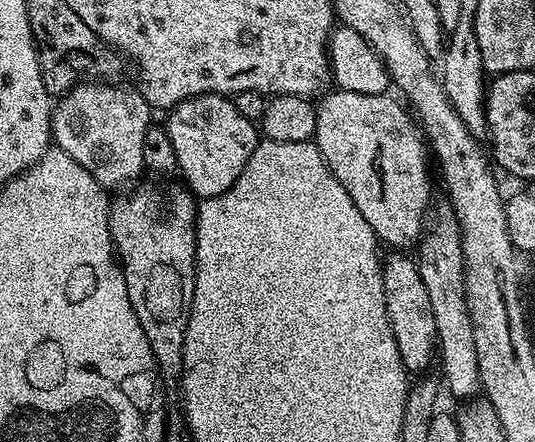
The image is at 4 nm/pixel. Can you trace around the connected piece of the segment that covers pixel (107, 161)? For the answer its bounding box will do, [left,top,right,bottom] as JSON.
[51,82,153,188]

